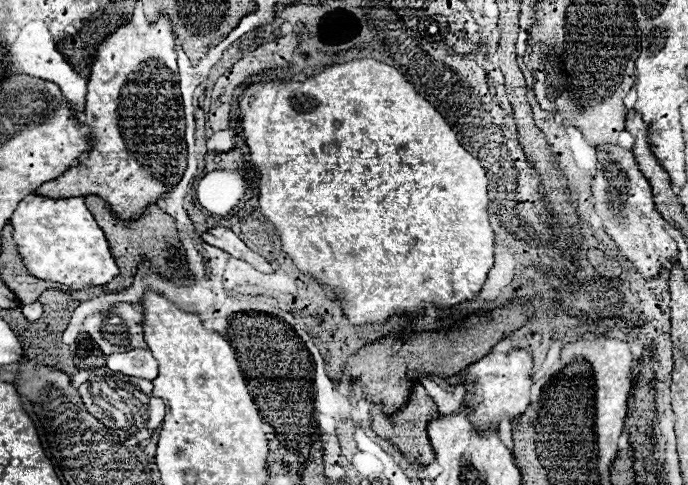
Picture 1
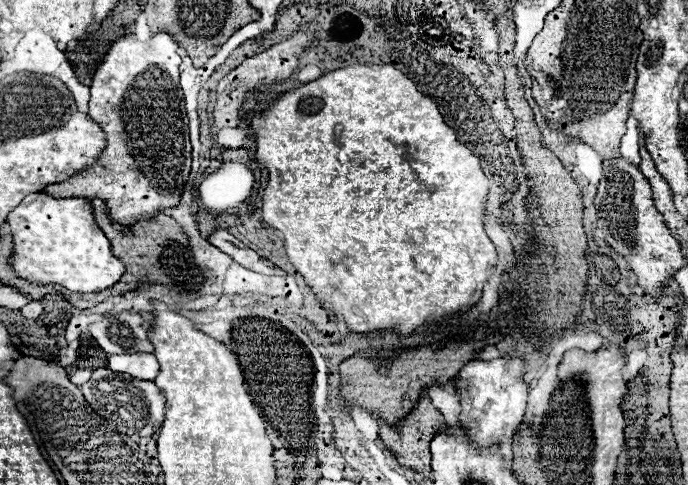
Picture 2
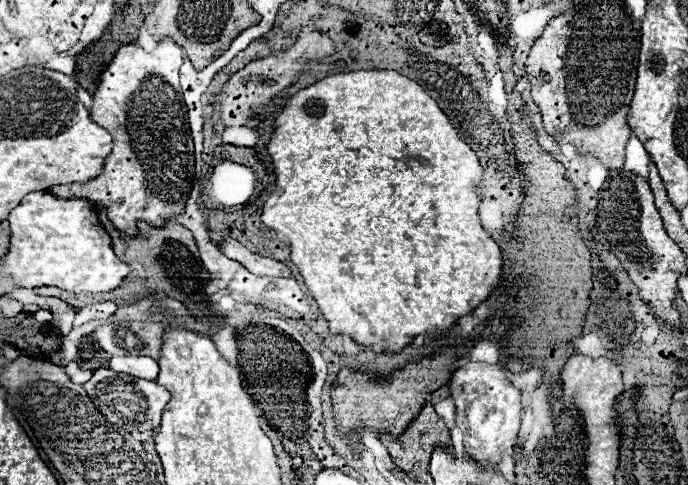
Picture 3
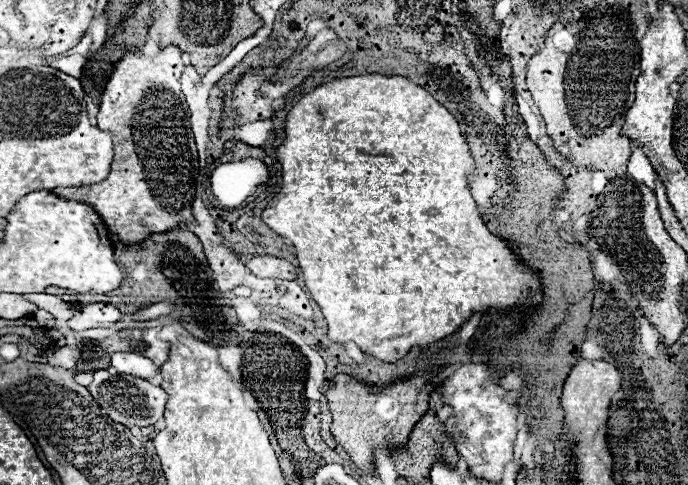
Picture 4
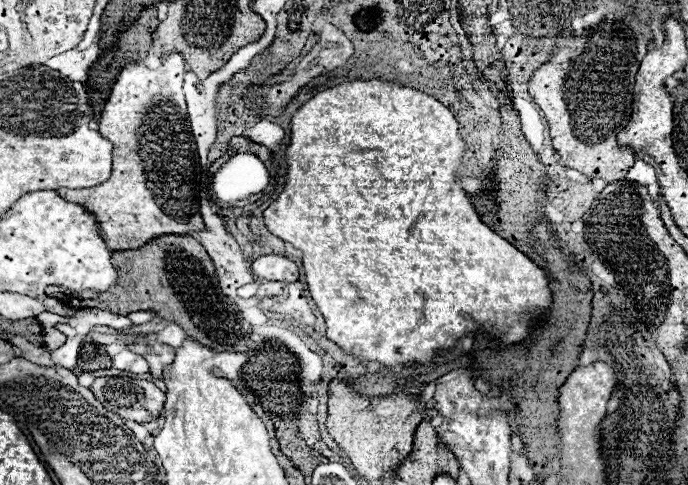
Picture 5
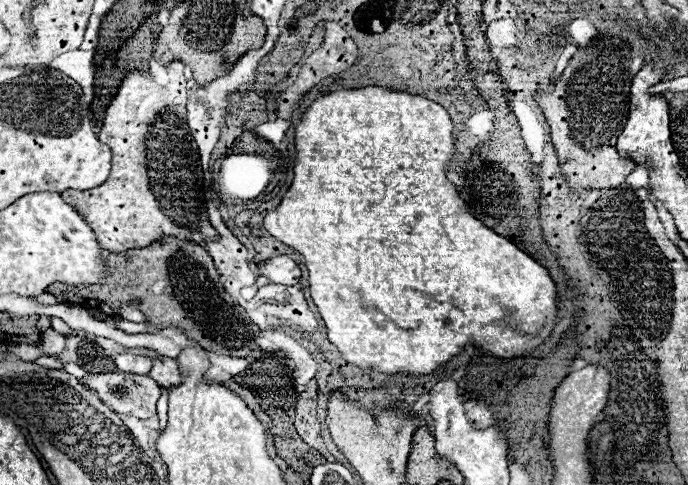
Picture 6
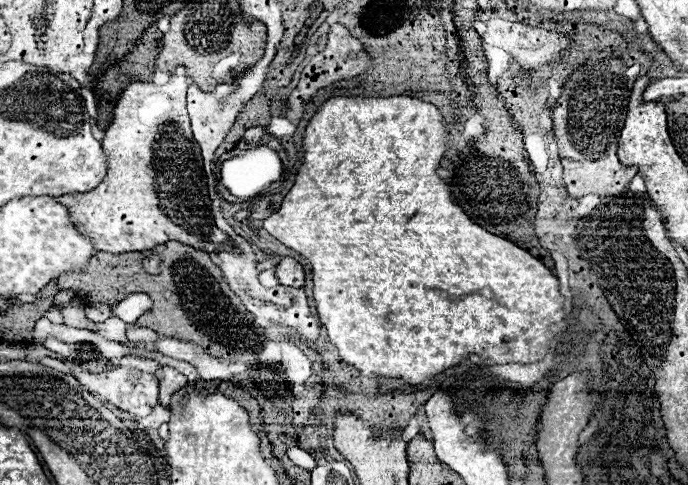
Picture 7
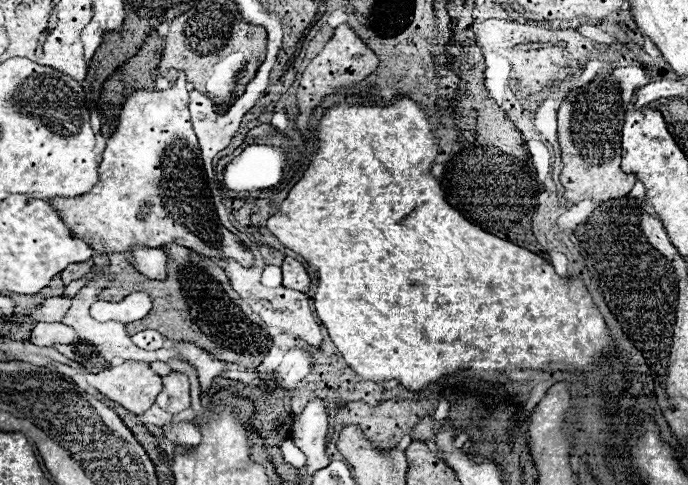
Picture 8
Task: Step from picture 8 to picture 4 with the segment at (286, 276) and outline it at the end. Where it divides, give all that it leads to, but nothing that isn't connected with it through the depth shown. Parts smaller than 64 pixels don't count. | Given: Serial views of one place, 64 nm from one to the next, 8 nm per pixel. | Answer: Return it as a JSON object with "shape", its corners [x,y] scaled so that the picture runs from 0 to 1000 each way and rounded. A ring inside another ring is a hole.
{"shape":[[[346,524],[346,536],[355,540],[355,548],[378,569],[378,573],[407,573],[407,577],[427,577],[430,561],[427,548],[419,536],[401,532],[401,528],[352,528]]]}

